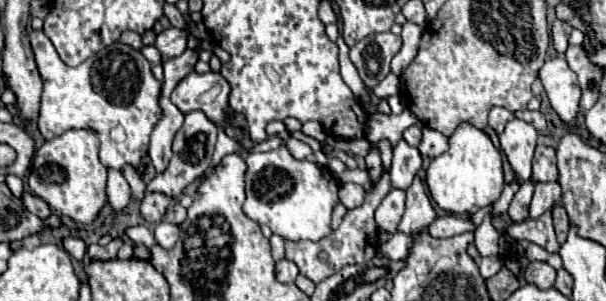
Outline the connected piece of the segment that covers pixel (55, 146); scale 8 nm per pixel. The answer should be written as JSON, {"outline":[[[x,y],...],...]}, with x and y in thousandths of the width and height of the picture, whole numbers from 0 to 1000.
{"outline":[[[109,435],[106,449],[76,468],[56,515],[46,615],[86,701],[129,741],[152,741],[162,721],[162,701],[175,681],[175,555],[162,528],[162,455],[155,435]]]}

